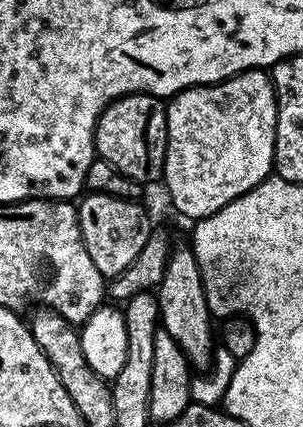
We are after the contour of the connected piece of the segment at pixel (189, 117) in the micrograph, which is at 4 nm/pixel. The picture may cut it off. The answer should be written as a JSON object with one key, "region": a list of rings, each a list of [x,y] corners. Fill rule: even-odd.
{"region":[[[268,70],[241,71],[221,83],[187,87],[168,100],[165,116],[169,136],[163,184],[169,190],[169,199],[174,209],[186,215],[189,221],[213,215],[239,196],[246,195],[255,185],[269,178],[273,171],[277,94]]]}

